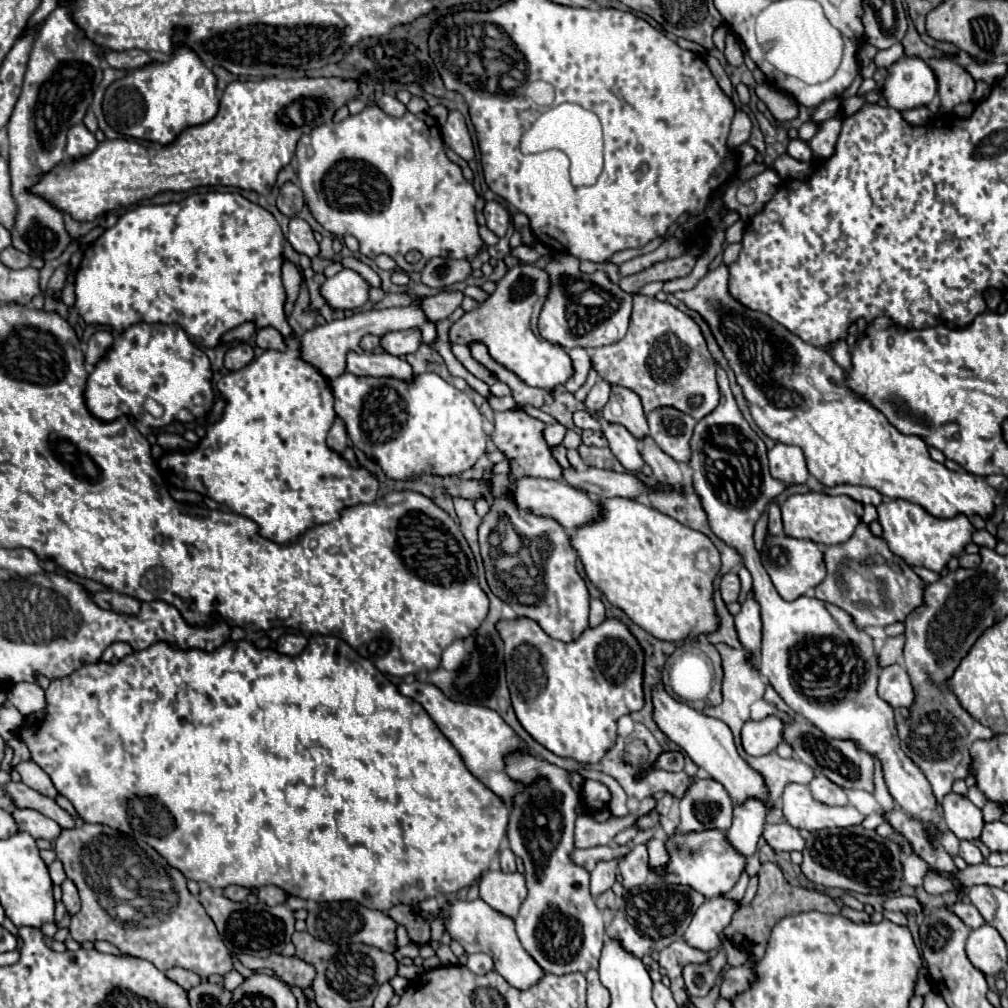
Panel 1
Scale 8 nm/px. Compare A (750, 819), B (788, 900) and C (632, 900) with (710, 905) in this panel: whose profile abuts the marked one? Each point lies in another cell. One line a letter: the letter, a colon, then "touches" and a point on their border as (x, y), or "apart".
A: apart
B: touches (731, 918)
C: touches (692, 918)

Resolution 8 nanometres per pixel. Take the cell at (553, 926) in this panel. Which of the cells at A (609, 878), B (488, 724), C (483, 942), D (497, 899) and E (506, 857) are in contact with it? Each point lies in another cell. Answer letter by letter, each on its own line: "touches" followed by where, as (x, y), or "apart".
A: touches (589, 887)
B: touches (509, 776)
C: touches (525, 949)
D: touches (525, 896)
E: touches (512, 852)

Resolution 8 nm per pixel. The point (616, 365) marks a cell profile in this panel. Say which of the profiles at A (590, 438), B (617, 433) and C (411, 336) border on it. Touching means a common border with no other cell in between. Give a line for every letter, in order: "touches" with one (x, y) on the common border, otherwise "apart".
A: apart
B: apart
C: apart

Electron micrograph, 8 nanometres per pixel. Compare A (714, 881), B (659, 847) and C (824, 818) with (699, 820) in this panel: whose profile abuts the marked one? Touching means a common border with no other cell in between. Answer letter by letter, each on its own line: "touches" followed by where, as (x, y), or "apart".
A: touches (700, 830)
B: apart
C: apart

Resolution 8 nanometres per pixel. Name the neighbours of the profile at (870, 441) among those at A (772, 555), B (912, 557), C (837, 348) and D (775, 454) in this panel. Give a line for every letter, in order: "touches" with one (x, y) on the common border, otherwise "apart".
A: apart
B: touches (925, 509)
C: touches (835, 362)
D: touches (803, 454)

